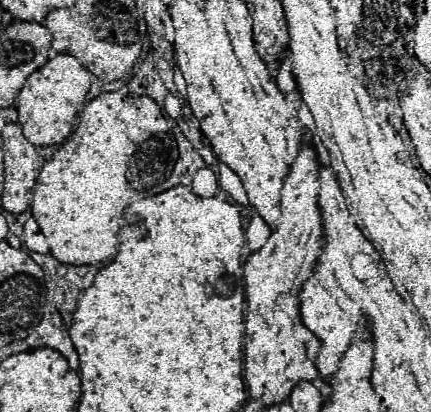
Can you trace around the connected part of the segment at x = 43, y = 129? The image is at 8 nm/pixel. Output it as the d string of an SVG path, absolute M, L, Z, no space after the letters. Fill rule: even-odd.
M57 53L51 57L45 67L37 69L27 79L23 91L19 93L19 127L23 129L25 139L35 147L63 143L75 129L81 103L89 89L89 73L77 57L69 53Z

